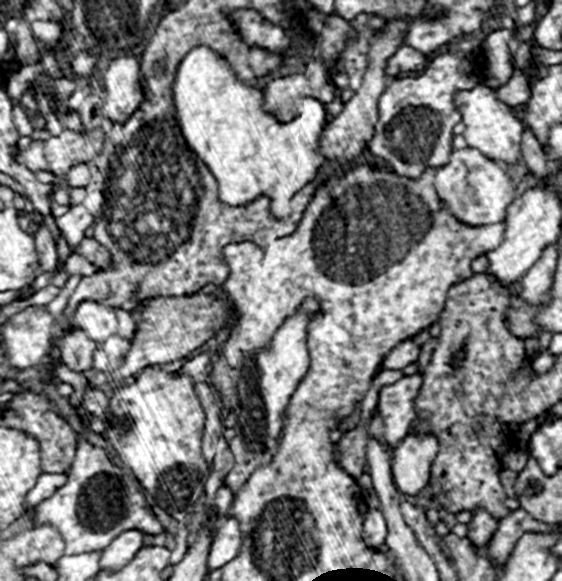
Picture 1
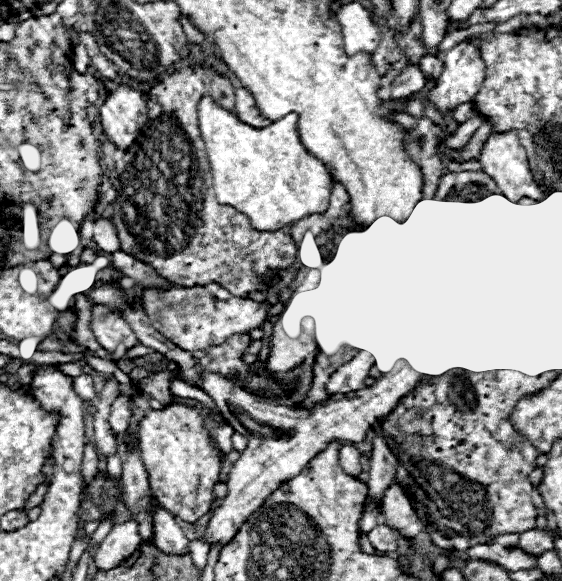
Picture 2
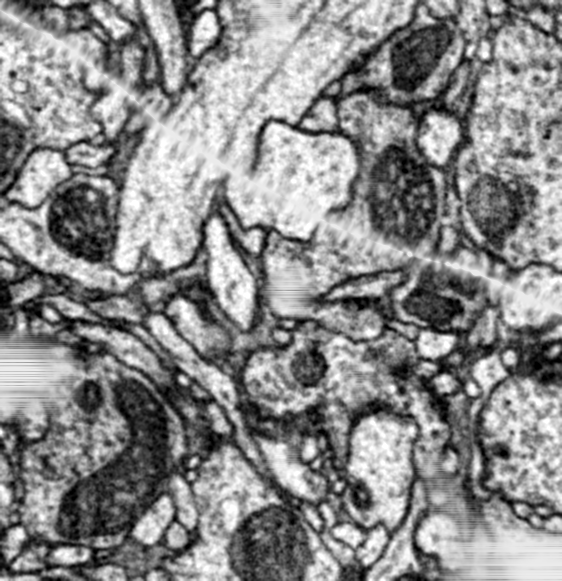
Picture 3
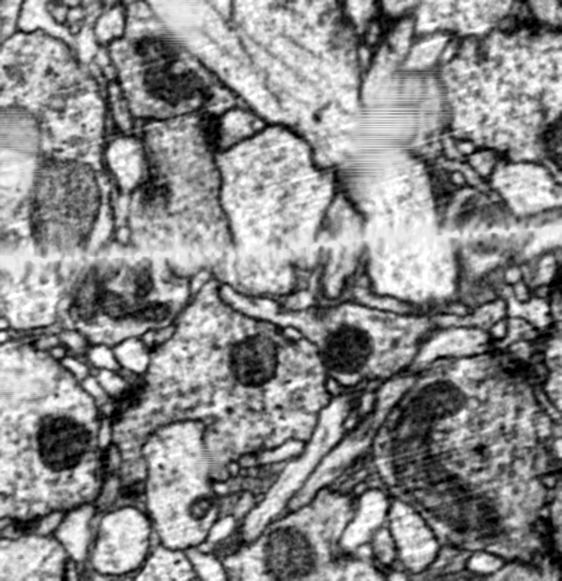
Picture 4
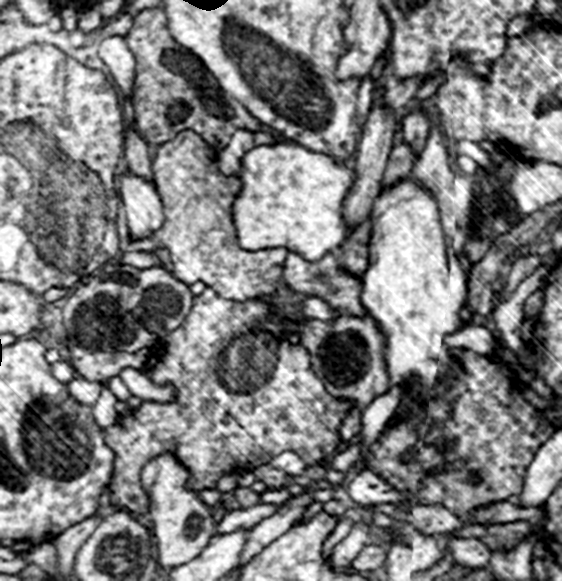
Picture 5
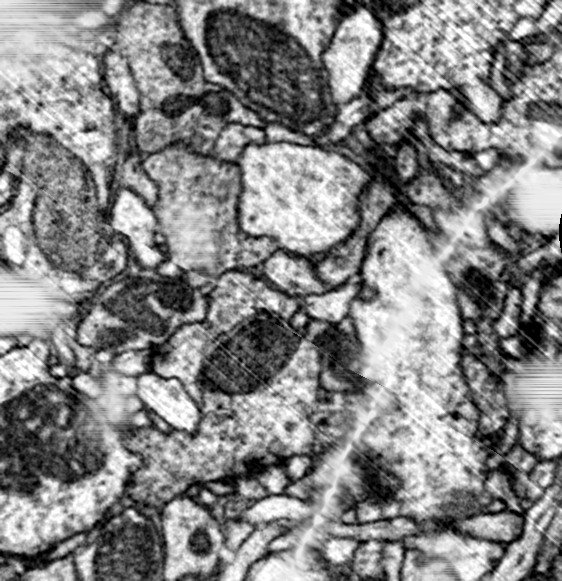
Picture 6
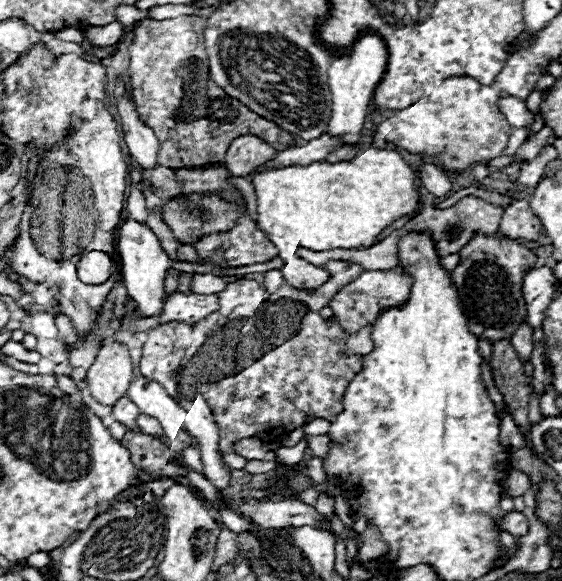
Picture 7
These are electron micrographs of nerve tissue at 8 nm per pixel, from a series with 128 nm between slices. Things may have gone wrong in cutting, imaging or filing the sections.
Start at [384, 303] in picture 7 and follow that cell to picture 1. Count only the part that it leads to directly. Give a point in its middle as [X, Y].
[173, 327]

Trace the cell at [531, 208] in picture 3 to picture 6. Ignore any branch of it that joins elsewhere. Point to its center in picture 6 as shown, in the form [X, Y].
[44, 102]

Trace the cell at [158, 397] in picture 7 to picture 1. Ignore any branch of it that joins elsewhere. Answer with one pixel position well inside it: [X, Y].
[100, 322]

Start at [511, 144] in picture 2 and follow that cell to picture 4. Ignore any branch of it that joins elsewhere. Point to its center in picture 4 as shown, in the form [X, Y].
[527, 187]

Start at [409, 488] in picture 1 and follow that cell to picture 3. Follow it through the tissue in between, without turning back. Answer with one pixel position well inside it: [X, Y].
[148, 529]

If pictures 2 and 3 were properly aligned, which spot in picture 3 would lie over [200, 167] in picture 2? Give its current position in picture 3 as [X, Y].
[366, 169]

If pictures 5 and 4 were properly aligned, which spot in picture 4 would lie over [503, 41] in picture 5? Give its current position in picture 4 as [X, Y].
[498, 50]

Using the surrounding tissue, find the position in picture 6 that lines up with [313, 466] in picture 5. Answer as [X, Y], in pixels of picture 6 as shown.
[320, 468]

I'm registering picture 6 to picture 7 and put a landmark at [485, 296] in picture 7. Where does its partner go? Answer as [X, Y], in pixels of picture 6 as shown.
[472, 295]

